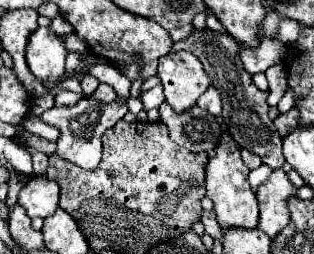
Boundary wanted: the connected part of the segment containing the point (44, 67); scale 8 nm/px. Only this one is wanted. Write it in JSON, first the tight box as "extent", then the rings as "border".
{"extent":[27,27,67,85],"border":[[[39,27],[31,35],[27,47],[27,65],[43,85],[57,83],[65,75],[65,57],[67,49],[61,37],[49,27]]]}

